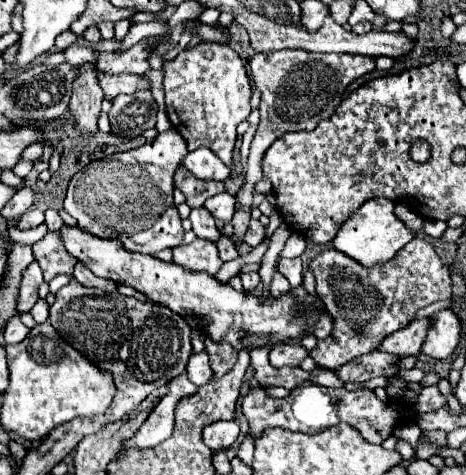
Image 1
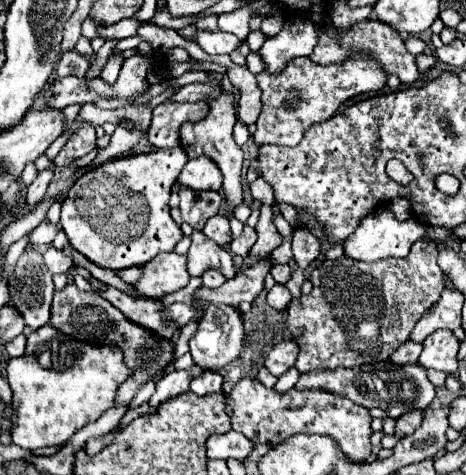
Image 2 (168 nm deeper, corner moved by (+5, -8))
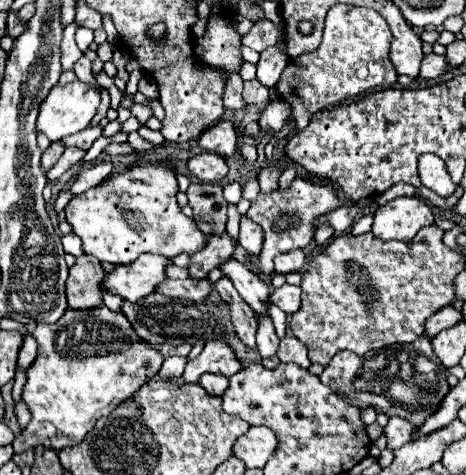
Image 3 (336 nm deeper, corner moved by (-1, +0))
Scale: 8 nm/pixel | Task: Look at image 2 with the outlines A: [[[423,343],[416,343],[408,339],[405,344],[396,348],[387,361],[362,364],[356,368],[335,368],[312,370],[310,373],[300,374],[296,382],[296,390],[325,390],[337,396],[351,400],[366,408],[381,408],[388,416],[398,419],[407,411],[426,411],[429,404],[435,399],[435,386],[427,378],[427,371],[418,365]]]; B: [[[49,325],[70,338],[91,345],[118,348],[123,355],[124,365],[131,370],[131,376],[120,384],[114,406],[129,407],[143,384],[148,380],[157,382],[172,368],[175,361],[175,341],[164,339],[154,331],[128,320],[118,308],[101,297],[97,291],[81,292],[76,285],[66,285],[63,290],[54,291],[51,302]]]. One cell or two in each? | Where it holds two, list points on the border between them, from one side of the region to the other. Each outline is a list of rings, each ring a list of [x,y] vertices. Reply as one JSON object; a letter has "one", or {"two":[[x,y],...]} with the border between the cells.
{"A":{"two":[[387,361],[397,364],[416,363]]},"B":"one"}

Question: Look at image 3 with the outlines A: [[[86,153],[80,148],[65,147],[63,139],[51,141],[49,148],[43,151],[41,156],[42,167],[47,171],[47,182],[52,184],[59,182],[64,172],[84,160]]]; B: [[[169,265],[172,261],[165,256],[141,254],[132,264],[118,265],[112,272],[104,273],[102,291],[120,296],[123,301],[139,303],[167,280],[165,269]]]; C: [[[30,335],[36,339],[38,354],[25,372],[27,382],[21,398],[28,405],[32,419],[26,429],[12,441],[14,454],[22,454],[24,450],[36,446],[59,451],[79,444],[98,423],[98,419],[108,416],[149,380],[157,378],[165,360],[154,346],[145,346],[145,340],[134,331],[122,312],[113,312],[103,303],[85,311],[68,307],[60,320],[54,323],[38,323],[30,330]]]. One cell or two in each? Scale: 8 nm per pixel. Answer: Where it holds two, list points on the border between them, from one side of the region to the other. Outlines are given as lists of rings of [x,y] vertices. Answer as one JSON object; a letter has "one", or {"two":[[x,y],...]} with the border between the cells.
{"A":{"two":[[65,147],[59,158],[47,171]]},"B":"one","C":"one"}

